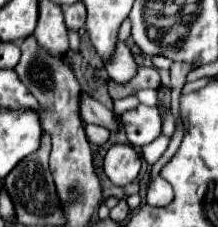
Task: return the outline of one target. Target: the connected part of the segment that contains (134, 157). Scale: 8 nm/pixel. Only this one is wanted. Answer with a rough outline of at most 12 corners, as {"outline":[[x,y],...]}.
{"outline":[[112,145],[104,173],[114,185],[128,185],[140,173],[132,145]]}

